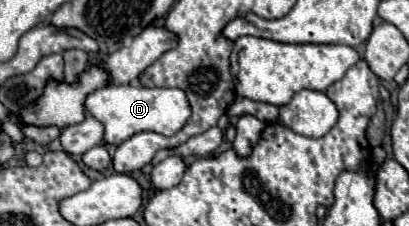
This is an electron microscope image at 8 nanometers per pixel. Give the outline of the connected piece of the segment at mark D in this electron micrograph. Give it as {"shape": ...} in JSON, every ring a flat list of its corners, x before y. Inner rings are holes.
{"shape":[[127,84,105,86,91,92,85,100,87,112,105,124,105,142,121,144,133,134,151,130,163,136,177,134,191,116,191,104,179,88,135,88]]}

